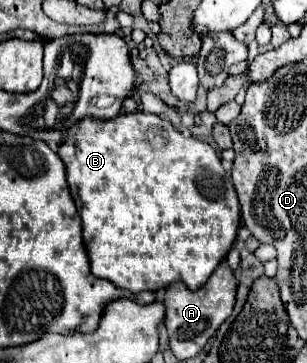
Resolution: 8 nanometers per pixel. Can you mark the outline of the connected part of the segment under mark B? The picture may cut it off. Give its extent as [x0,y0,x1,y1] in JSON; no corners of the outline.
[58,111,242,293]

